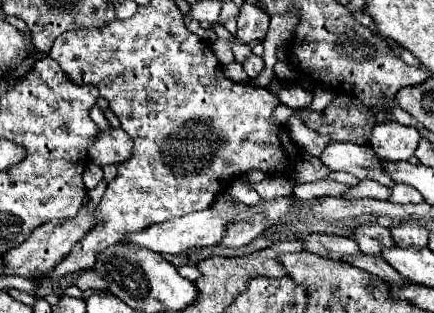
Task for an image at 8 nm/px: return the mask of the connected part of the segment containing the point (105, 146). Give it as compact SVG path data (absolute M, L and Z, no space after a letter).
M110 129L108 133L102 131L96 139L96 143L90 147L88 155L90 159L104 167L108 163L122 163L130 157L130 151L134 147L134 141L130 139L130 135L126 135L126 131L122 129Z

